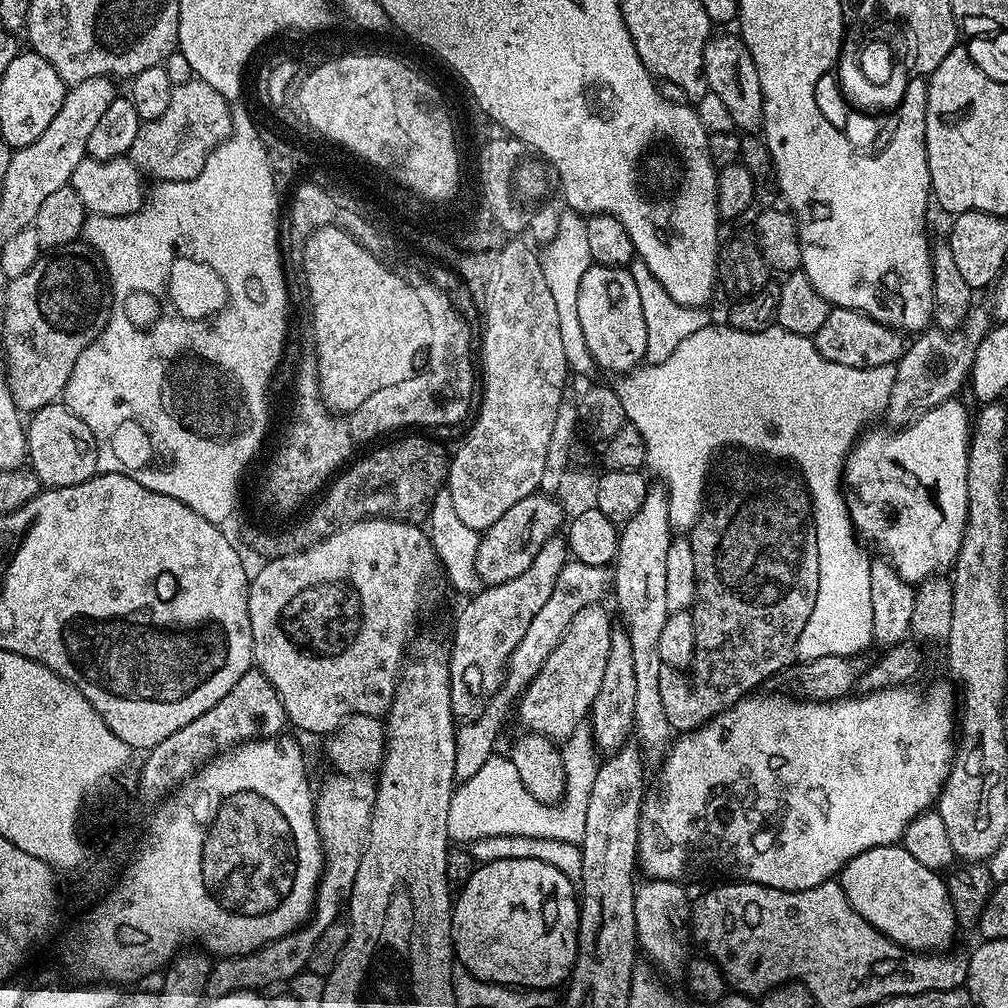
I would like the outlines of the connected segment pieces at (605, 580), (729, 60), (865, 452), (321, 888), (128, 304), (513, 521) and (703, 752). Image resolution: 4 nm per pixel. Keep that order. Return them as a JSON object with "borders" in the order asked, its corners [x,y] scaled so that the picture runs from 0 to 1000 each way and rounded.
{"borders":[[[[564,555],[563,561],[554,569],[554,577],[550,577],[550,585],[546,594],[538,600],[538,605],[530,609],[525,623],[518,637],[510,641],[510,649],[506,649],[504,660],[500,663],[500,678],[486,692],[486,696],[474,708],[474,712],[457,717],[452,723],[452,747],[450,748],[450,768],[453,775],[467,772],[477,760],[491,747],[496,733],[496,724],[500,720],[504,709],[509,709],[510,699],[515,695],[516,689],[522,685],[522,681],[538,665],[538,657],[546,653],[550,641],[558,637],[569,609],[574,609],[580,601],[596,598],[600,593],[599,586],[605,583],[605,567],[602,563],[581,562],[577,558]]],[[[707,35],[698,45],[698,76],[702,79],[702,90],[712,93],[724,109],[730,127],[738,133],[750,133],[758,126],[758,102],[756,101],[756,81],[752,81],[752,69],[744,50],[740,50],[733,35]]],[[[945,395],[943,397],[939,397],[938,399],[935,399],[930,403],[930,405],[924,405],[921,409],[917,409],[914,413],[910,413],[908,417],[903,421],[898,421],[892,427],[882,427],[880,424],[877,425],[869,425],[873,423],[865,423],[860,426],[850,436],[849,439],[846,440],[845,445],[841,448],[841,453],[837,455],[837,470],[835,473],[836,483],[839,485],[839,495],[841,497],[841,509],[843,510],[843,514],[845,515],[845,522],[849,525],[852,535],[854,537],[860,538],[862,536],[865,540],[870,540],[871,543],[874,544],[876,555],[880,556],[882,560],[888,563],[889,568],[899,576],[900,579],[904,579],[906,581],[912,580],[913,576],[922,574],[930,569],[937,569],[941,566],[948,559],[948,551],[950,550],[952,543],[954,542],[954,536],[956,534],[956,527],[958,526],[958,518],[960,517],[960,490],[958,488],[958,476],[960,474],[960,438],[962,436],[962,409],[960,413],[960,409],[955,405],[954,402],[951,401],[951,396]]],[[[329,768],[329,771],[315,782],[315,789],[313,791],[313,818],[321,844],[321,861],[317,865],[317,877],[313,880],[313,898],[310,900],[310,908],[306,910],[301,921],[262,938],[255,944],[219,951],[210,962],[208,980],[211,985],[262,982],[265,976],[278,978],[305,961],[308,946],[315,931],[319,931],[323,919],[338,912],[351,883],[355,855],[359,855],[359,847],[367,835],[367,812],[371,808],[372,791],[373,774],[359,770]]],[[[242,111],[234,112],[234,133],[220,140],[204,157],[204,165],[192,177],[181,181],[155,181],[150,184],[143,203],[131,214],[93,214],[83,219],[82,241],[103,255],[107,269],[107,279],[111,282],[111,311],[101,327],[101,331],[73,359],[73,371],[63,385],[63,400],[93,431],[96,465],[99,468],[125,470],[133,478],[141,478],[145,486],[165,490],[200,510],[200,514],[211,518],[222,515],[234,504],[234,491],[238,488],[238,475],[246,464],[246,459],[254,452],[262,432],[266,429],[266,384],[270,372],[282,353],[282,340],[286,337],[286,285],[282,279],[282,265],[278,259],[278,229],[274,224],[274,204],[270,195],[269,175],[265,175],[261,147],[255,139],[255,130],[250,129]]],[[[528,489],[506,502],[490,521],[475,531],[470,562],[481,582],[497,580],[498,577],[514,572],[530,558],[545,534],[557,527],[562,511],[560,512],[557,502],[551,496],[551,493],[541,489]]],[[[940,679],[927,680],[925,687],[918,688],[917,694],[905,681],[845,688],[835,694],[796,694],[785,688],[743,688],[720,705],[713,706],[696,721],[672,729],[663,749],[659,751],[659,757],[653,762],[655,787],[649,794],[644,793],[635,806],[631,843],[634,864],[649,873],[683,875],[686,869],[698,869],[709,861],[715,861],[744,877],[795,885],[826,872],[839,859],[839,855],[843,855],[843,851],[864,841],[896,834],[897,824],[905,818],[907,812],[922,805],[932,795],[933,786],[944,763],[944,753],[948,750],[949,731],[946,727],[950,722],[950,690],[944,688],[945,680]]]]}

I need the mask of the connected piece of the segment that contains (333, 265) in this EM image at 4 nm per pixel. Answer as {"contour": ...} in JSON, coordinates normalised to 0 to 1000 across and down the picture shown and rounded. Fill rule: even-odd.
{"contour":[[[324,223],[316,230],[308,232],[308,236],[302,245],[302,280],[304,283],[304,298],[308,303],[310,301],[310,325],[308,331],[313,336],[313,346],[317,348],[317,373],[321,373],[321,393],[325,393],[325,401],[333,401],[333,405],[341,405],[342,410],[348,411],[359,399],[363,399],[365,389],[373,389],[373,385],[381,385],[381,381],[388,381],[392,376],[397,375],[402,370],[403,359],[408,359],[411,351],[419,343],[427,340],[429,324],[427,315],[423,315],[423,308],[419,305],[419,296],[412,285],[409,286],[404,277],[397,280],[393,274],[385,274],[382,266],[377,266],[373,252],[367,250],[364,246],[353,238],[348,230],[341,230],[339,227]]]}

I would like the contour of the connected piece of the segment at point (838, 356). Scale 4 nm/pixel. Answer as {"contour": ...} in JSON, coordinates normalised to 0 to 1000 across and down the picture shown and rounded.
{"contour":[[[826,305],[821,311],[819,319],[815,319],[815,327],[810,329],[808,336],[812,351],[815,351],[815,355],[831,359],[831,363],[848,365],[889,362],[899,344],[898,330],[891,328],[890,325],[880,325],[867,315],[842,306]]]}

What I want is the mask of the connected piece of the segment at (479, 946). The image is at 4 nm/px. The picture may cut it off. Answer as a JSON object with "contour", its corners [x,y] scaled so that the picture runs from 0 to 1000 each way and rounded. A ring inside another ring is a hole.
{"contour":[[[530,851],[476,857],[448,898],[450,948],[467,968],[516,982],[559,977],[571,953],[575,898],[568,874]]]}

